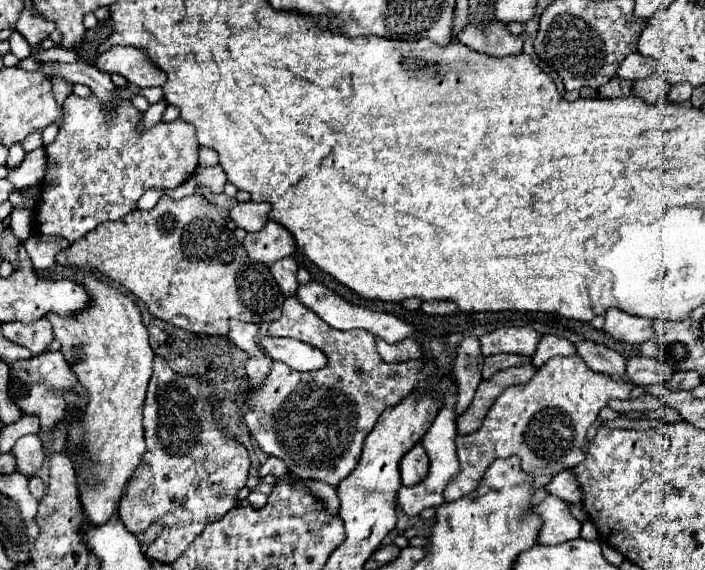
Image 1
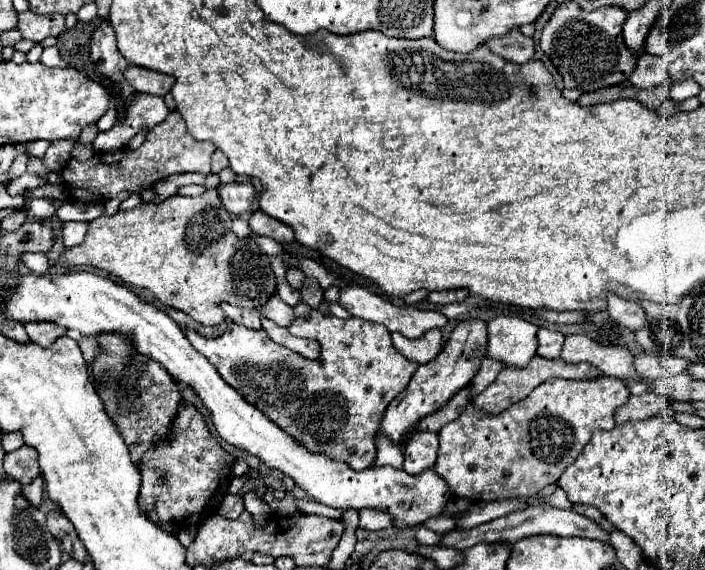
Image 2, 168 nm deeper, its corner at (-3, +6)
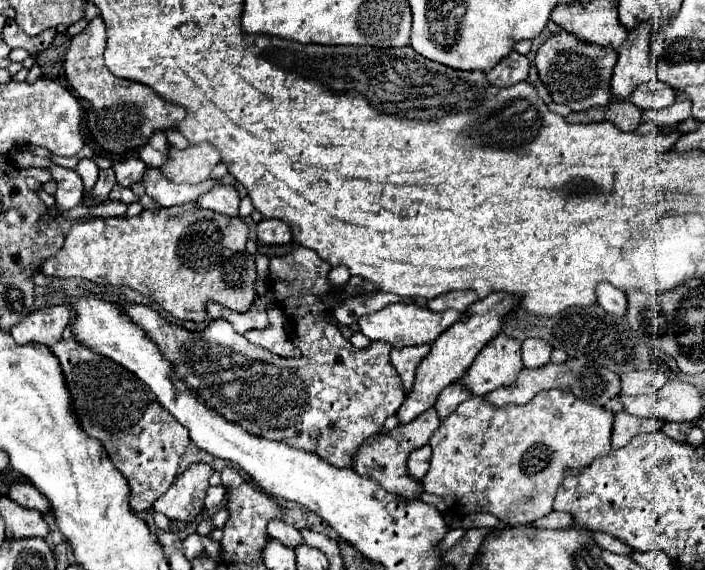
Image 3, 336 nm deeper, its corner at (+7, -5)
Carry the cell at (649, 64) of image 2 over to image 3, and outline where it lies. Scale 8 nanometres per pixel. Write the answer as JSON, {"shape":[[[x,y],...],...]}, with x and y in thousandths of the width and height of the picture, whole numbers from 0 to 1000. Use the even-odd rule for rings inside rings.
{"shape":[[[928,140],[922,147],[908,147],[899,158],[899,168],[894,168],[894,179],[902,182],[911,193],[919,189],[945,189],[956,182],[959,165],[948,147],[939,147],[936,140]]]}

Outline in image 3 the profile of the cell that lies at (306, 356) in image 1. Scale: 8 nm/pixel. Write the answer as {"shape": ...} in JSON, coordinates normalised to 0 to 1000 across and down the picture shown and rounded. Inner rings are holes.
{"shape":[[[383,537],[380,540],[380,575],[374,579],[352,579],[346,589],[357,600],[366,604],[400,628],[426,628],[428,618],[414,604],[411,586],[403,579],[406,554],[397,537]]]}

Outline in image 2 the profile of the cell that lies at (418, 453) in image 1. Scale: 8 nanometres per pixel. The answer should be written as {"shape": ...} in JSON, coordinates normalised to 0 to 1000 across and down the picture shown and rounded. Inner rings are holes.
{"shape":[[[590,756],[584,774],[573,781],[573,826],[582,833],[593,833],[596,826],[613,819],[618,812],[621,795],[621,763],[607,756]]]}

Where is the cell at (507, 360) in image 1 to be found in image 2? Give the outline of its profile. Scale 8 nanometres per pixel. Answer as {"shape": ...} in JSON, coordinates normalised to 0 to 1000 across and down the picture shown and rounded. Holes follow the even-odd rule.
{"shape":[[[687,626],[687,630],[684,630],[684,640],[681,640],[678,654],[675,654],[675,661],[672,661],[670,672],[667,672],[667,679],[670,679],[670,696],[675,696],[678,689],[684,689],[684,686],[704,665],[704,658],[706,658],[712,647],[715,647],[715,637],[712,637],[712,633],[698,630],[698,626]]]}

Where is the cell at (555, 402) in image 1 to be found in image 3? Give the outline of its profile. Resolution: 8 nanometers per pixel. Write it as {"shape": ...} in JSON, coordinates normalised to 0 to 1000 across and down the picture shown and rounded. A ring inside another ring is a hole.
{"shape":[[[783,681],[783,684],[769,684],[763,688],[749,709],[743,712],[729,712],[729,709],[721,709],[721,712],[712,712],[712,716],[704,716],[704,712],[695,712],[695,705],[687,698],[687,695],[670,695],[664,702],[658,702],[627,744],[624,751],[613,761],[613,772],[607,775],[613,782],[613,807],[610,807],[610,825],[604,828],[604,835],[599,839],[599,849],[601,849],[601,860],[610,863],[610,867],[618,867],[618,870],[627,870],[633,888],[647,898],[647,902],[667,902],[667,898],[695,898],[701,905],[706,905],[718,923],[732,923],[732,919],[752,919],[752,916],[760,916],[766,912],[769,905],[774,905],[777,898],[783,898],[783,884],[786,884],[786,874],[791,867],[791,856],[797,853],[797,842],[800,842],[800,832],[809,828],[809,832],[820,832],[823,825],[834,821],[840,814],[843,804],[851,804],[851,800],[860,800],[868,793],[868,779],[865,779],[865,765],[868,765],[868,737],[871,737],[871,726],[857,719],[854,712],[843,712],[843,709],[831,709],[826,702],[820,702],[811,688],[803,688],[803,684],[791,684],[791,681]]]}

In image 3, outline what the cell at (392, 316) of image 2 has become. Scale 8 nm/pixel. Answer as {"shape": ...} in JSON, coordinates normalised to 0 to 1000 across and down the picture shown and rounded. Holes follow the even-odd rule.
{"shape":[[[553,533],[530,551],[513,554],[508,572],[516,589],[525,596],[539,596],[550,600],[556,611],[576,611],[576,607],[593,607],[593,604],[613,604],[630,579],[635,579],[644,565],[652,561],[650,544],[633,544],[627,551],[607,544],[604,537],[590,537],[590,533]]]}

